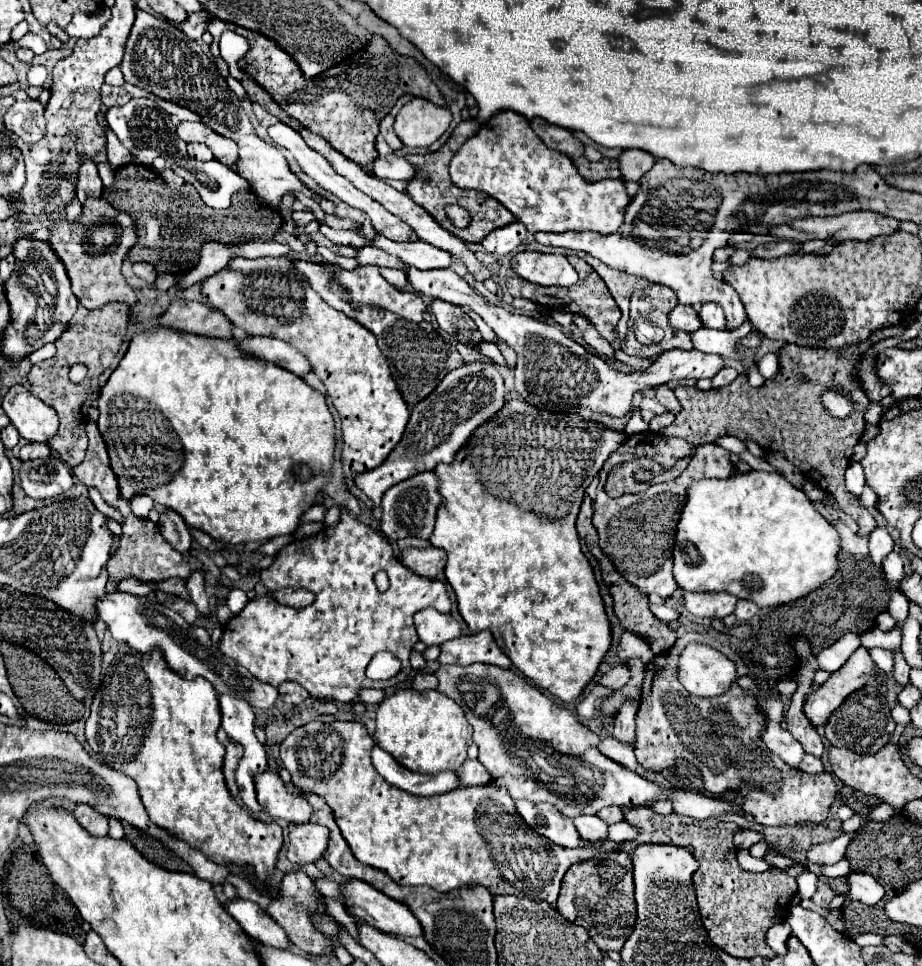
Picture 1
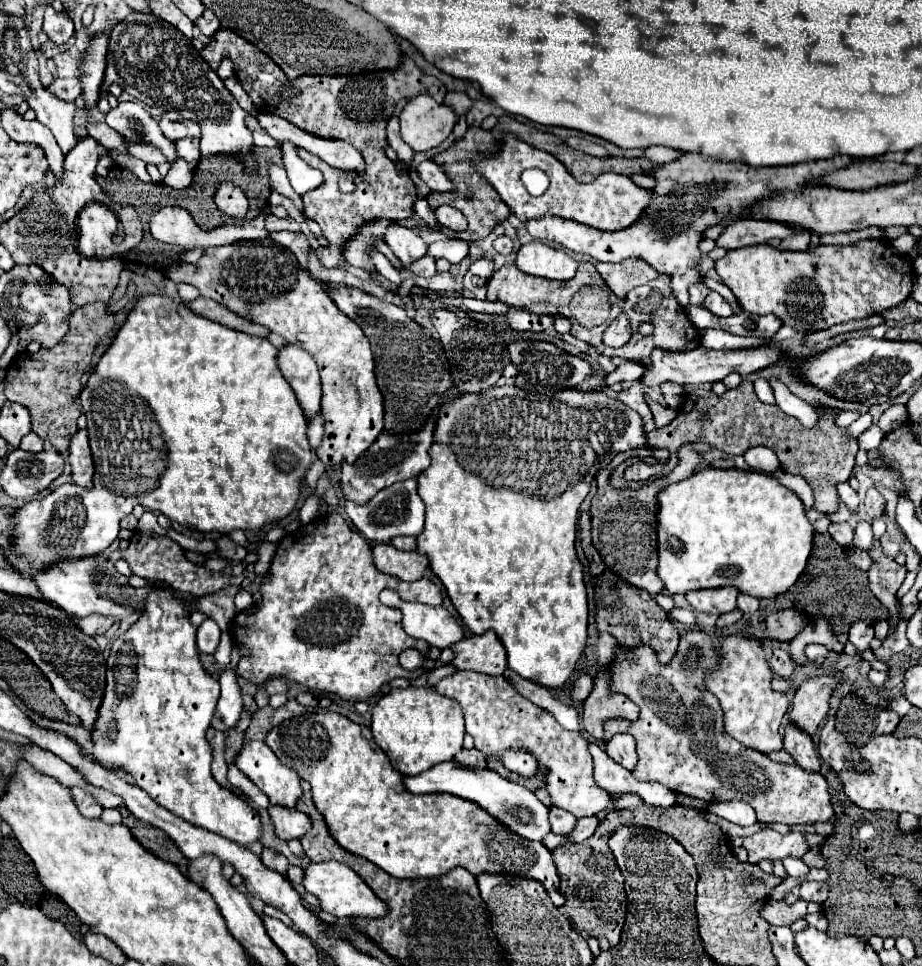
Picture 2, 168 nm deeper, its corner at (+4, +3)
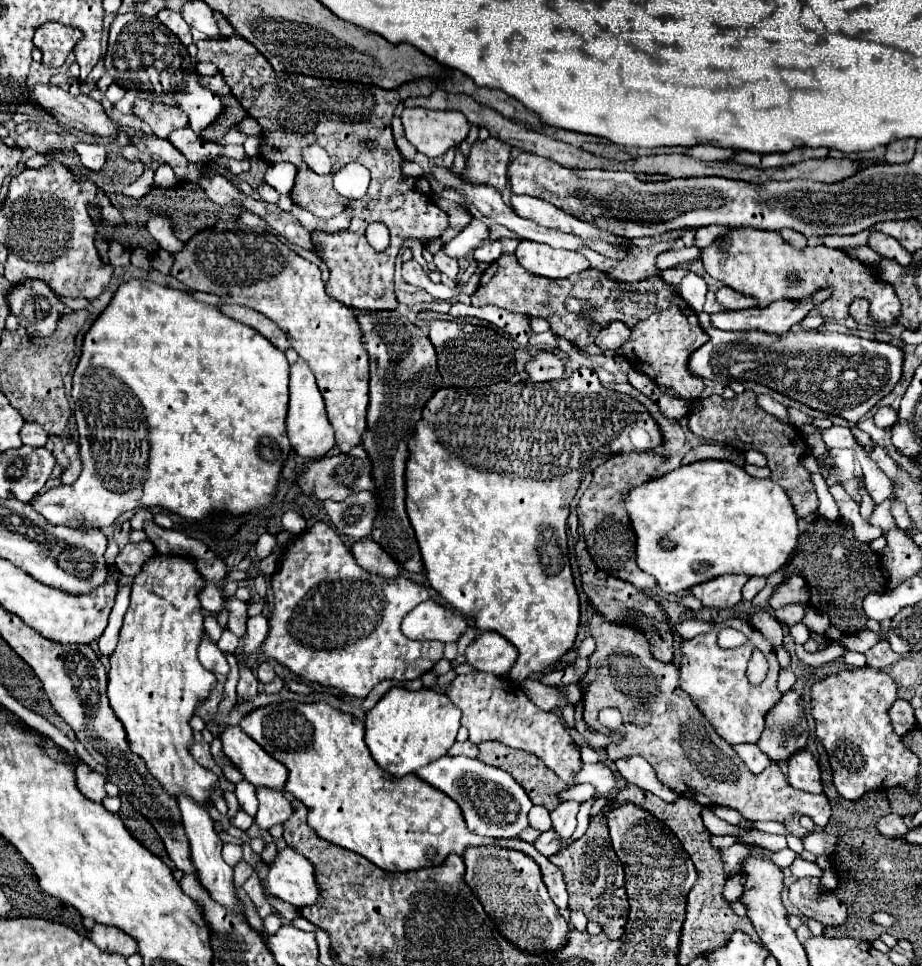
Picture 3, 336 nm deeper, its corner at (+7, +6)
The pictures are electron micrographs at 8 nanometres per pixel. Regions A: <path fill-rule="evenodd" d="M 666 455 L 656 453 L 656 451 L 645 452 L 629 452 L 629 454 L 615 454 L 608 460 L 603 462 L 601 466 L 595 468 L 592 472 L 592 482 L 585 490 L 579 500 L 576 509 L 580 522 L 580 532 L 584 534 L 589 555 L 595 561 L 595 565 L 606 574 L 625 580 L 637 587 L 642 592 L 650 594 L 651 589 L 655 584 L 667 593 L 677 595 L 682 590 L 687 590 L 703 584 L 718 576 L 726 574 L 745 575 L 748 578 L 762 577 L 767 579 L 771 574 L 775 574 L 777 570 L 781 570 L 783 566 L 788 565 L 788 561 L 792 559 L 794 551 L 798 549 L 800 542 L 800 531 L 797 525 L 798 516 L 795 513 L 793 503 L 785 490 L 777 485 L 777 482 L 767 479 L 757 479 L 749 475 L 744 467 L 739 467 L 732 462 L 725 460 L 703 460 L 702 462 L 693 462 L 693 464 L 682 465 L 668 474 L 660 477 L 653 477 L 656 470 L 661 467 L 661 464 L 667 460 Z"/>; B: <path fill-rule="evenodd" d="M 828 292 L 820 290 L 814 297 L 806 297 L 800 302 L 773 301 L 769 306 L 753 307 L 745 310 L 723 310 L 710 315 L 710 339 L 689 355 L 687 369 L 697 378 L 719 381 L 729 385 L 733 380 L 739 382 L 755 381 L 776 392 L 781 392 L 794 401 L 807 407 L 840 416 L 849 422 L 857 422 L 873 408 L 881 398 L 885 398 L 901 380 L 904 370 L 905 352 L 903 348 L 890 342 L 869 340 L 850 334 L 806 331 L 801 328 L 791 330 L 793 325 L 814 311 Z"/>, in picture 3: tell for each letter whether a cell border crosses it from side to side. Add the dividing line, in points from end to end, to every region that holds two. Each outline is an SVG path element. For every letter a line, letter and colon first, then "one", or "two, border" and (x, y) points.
A: two, border (654, 477), (633, 487), (626, 496), (624, 506), (635, 534), (636, 563), (656, 583)
B: two, border (713, 328), (717, 327), (727, 331), (752, 329), (776, 334), (790, 329)

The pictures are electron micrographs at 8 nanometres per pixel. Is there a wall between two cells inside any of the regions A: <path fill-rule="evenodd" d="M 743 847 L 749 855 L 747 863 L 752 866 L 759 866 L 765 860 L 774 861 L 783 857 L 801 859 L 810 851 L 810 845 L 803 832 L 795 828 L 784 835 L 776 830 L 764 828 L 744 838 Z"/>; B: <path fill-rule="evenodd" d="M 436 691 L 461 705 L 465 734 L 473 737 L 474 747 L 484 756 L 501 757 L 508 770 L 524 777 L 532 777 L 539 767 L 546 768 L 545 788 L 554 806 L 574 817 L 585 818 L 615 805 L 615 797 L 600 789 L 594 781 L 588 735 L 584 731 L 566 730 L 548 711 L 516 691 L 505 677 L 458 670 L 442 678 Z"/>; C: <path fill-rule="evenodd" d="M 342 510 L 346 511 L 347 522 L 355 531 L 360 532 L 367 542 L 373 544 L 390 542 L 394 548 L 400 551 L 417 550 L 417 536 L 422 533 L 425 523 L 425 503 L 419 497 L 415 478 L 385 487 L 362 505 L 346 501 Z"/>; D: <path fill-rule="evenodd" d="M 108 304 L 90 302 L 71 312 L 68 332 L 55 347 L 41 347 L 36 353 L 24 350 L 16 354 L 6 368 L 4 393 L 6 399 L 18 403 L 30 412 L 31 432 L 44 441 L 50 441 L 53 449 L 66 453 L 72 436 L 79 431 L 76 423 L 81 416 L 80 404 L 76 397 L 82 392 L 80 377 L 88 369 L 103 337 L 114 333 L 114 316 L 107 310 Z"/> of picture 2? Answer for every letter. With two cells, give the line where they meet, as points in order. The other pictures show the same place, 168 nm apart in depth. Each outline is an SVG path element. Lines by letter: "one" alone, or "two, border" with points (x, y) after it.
A: one
B: one
C: two, border (416, 536), (397, 535), (388, 541)
D: one

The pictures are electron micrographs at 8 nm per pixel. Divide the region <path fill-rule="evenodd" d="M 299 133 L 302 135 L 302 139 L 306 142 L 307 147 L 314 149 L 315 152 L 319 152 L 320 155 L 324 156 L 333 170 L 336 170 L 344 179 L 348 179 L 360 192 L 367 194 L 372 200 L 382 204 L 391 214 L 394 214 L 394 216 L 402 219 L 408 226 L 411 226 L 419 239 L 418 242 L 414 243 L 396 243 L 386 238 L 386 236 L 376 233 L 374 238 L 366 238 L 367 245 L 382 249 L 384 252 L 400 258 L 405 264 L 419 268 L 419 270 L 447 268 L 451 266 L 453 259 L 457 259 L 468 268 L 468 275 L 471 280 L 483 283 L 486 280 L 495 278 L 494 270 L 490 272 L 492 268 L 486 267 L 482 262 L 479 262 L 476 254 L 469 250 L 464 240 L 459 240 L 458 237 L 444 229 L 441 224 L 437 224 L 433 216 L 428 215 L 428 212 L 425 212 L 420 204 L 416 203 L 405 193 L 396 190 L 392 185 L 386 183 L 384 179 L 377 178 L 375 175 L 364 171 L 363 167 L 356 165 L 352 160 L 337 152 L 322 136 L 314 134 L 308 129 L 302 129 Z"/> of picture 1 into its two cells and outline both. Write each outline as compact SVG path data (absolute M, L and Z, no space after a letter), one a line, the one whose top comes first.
M302 129L299 133L302 135L302 139L306 142L307 147L314 149L315 152L319 152L320 155L324 156L333 170L336 170L336 172L342 175L344 179L348 179L348 181L358 188L360 192L367 194L372 200L382 204L382 206L384 206L386 210L389 210L391 214L394 214L394 216L402 219L404 223L408 224L408 226L411 226L411 228L415 230L418 239L440 250L445 250L453 256L453 259L457 259L464 264L464 266L468 268L468 275L471 280L483 283L486 280L495 278L494 270L493 272L490 272L492 268L486 267L482 262L479 262L476 254L472 252L472 250L469 250L464 240L459 240L458 237L444 229L441 224L437 224L436 220L433 219L433 216L428 215L428 212L425 212L420 204L416 203L405 193L396 190L392 185L386 183L384 179L377 178L375 175L364 171L363 167L356 165L352 160L349 160L349 158L346 158L343 154L337 152L337 150L335 150L327 140L322 138L322 136L314 134L308 129Z
M376 233L374 238L366 238L367 245L384 250L400 258L407 265L419 270L442 269L451 266L453 256L420 239L414 243L396 243L386 236Z

